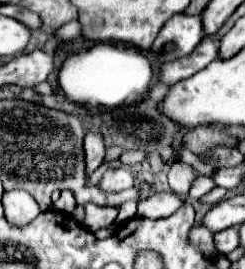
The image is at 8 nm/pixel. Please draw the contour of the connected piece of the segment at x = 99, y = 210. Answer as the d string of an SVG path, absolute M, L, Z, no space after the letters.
M87 205L85 207L85 219L83 219L83 227L91 233L109 227L117 217L117 209L115 207L95 207L95 205Z

